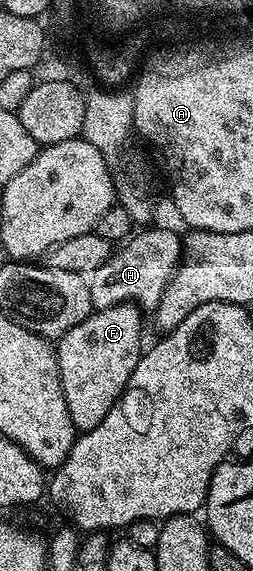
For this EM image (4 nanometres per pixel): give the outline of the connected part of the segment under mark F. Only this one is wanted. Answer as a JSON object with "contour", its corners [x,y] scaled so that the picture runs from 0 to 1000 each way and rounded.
{"contour":[[[462,534],[368,543],[285,580],[225,592],[221,616],[237,643],[237,671],[253,678],[253,706],[285,727],[296,753],[379,748],[443,720],[482,695],[522,650],[569,616],[561,604],[565,543],[542,534]]]}

